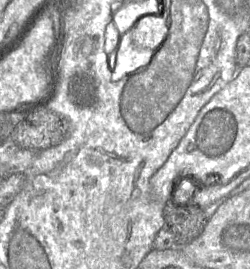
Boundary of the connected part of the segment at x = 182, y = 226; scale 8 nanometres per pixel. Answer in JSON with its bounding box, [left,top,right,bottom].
[164,200,208,246]

